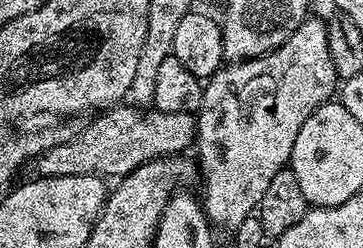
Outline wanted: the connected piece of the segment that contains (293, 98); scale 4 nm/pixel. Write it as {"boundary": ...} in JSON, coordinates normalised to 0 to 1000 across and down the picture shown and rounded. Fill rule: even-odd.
{"boundary":[[[854,65],[791,145],[769,194],[711,234],[680,234],[669,250],[631,250],[590,290],[562,335],[565,367],[554,440],[543,448],[540,649],[548,657],[551,730],[565,730],[559,827],[579,899],[601,931],[639,935],[669,903],[716,835],[725,774],[747,746],[758,694],[796,665],[802,597],[824,552],[824,516],[846,468],[868,452],[893,411],[909,407],[931,359],[934,319],[923,258],[912,250],[912,206],[901,194],[901,113],[879,69]]]}

